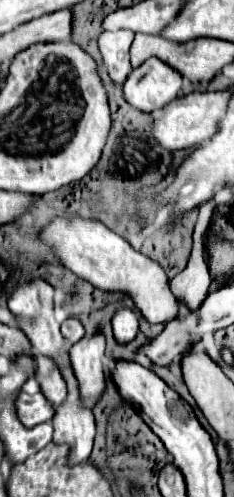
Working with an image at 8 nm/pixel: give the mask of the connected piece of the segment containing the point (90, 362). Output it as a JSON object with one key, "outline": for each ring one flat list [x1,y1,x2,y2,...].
{"outline":[[102,331,94,333,92,337,84,337,70,347,70,361,80,381,80,395,88,407,94,407,104,391,104,349,106,337]]}

